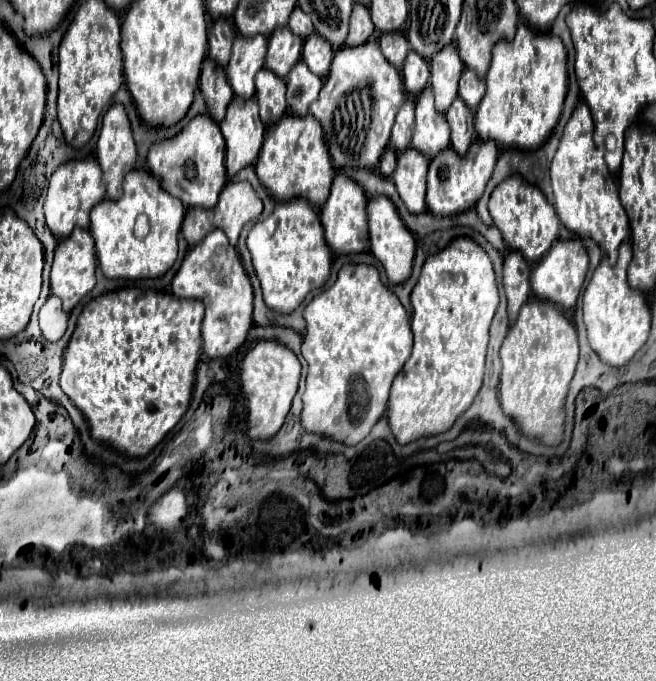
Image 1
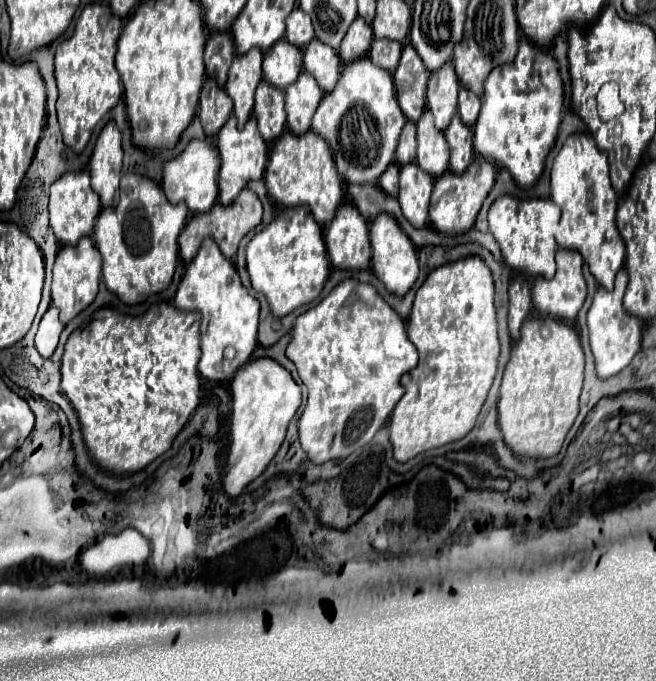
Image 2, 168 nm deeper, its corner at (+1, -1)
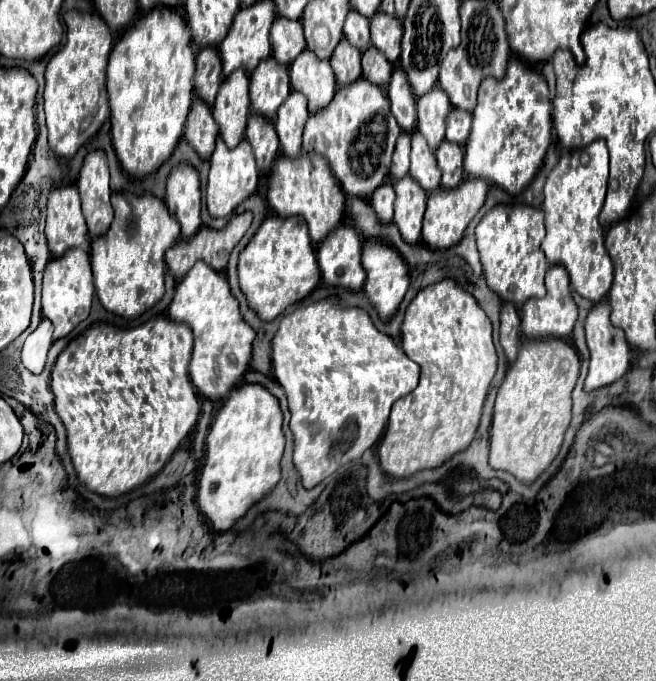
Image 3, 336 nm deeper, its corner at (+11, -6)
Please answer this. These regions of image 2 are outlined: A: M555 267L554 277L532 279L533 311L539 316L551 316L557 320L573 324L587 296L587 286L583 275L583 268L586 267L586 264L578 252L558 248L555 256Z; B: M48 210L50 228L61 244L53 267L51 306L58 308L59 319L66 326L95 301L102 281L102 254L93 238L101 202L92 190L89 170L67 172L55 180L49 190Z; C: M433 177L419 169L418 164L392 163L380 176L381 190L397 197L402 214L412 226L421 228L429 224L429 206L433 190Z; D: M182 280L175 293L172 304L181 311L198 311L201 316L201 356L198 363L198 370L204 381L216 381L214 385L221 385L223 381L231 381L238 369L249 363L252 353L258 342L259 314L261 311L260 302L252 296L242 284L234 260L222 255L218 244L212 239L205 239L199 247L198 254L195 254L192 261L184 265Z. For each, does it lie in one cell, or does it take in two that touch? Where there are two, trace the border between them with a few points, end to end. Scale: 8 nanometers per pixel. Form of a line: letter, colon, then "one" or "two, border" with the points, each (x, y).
A: one
B: two, border (92, 236), (83, 236), (74, 245), (65, 244), (61, 246)
C: two, border (401, 165), (398, 174), (397, 196)
D: one

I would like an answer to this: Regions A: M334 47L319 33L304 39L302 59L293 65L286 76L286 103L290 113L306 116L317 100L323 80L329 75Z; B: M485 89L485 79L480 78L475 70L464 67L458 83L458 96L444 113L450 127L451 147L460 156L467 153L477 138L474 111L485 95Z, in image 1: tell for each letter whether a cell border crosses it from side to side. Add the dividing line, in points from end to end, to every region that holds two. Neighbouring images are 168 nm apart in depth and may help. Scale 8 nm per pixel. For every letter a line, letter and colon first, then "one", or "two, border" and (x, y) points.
A: two, border (302, 59), (313, 72), (323, 79)
B: two, border (458, 94), (465, 103), (473, 111)

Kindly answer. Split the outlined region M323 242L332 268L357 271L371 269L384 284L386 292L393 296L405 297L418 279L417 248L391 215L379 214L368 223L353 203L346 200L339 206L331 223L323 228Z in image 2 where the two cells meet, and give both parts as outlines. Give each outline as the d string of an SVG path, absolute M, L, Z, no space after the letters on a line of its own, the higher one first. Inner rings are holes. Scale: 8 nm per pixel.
M349 201L343 202L334 219L323 228L323 242L332 268L340 270L369 270L371 241L369 223Z
M379 214L369 223L369 239L371 241L371 270L376 278L384 284L386 292L393 296L405 297L418 279L419 256L417 248L409 237L399 228L391 215Z

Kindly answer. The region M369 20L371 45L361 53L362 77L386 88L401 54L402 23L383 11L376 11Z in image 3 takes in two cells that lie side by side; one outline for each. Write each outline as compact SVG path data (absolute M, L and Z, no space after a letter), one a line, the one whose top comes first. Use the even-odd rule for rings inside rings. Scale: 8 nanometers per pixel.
M376 11L370 20L370 43L392 65L398 64L403 37L402 23L395 15Z
M370 45L364 53L361 53L362 77L383 88L390 83L395 66L388 62L375 46Z

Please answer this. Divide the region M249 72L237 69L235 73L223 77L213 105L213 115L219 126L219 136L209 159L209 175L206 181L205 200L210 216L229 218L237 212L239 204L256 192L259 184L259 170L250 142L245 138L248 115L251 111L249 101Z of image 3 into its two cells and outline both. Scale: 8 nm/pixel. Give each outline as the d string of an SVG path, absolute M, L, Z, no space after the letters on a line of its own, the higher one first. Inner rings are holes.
M237 69L235 73L223 77L214 101L214 119L219 126L219 135L229 149L236 148L245 137L251 111L249 85L249 72Z
M219 135L215 140L215 148L209 159L209 175L206 181L205 200L210 216L214 218L229 218L237 212L239 204L256 192L259 184L259 170L250 142L242 139L234 149L226 147Z

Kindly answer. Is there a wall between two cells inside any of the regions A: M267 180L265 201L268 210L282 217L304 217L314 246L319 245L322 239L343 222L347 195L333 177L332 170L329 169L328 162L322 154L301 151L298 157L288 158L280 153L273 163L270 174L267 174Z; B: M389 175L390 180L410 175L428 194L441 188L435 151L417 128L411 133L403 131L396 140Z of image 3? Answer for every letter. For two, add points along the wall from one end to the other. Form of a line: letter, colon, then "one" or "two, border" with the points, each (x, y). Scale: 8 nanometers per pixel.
A: one
B: two, border (411, 133), (409, 154), (409, 174)

